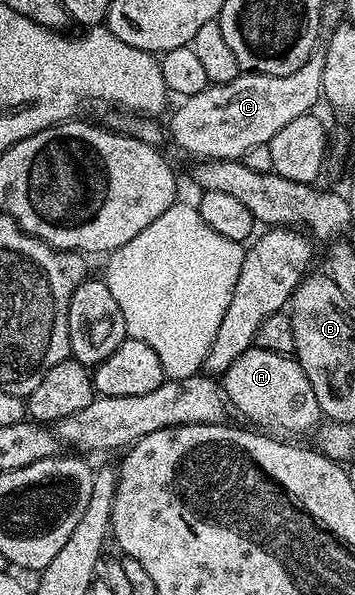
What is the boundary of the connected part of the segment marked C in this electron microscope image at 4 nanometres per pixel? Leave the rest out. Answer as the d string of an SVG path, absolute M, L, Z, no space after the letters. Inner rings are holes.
M320 44L312 56L296 72L288 76L268 76L252 72L239 73L236 80L222 85L210 84L196 95L185 97L180 102L169 126L168 134L182 150L197 159L232 159L237 161L254 147L269 145L269 142L289 121L311 113L320 102L325 45Z

